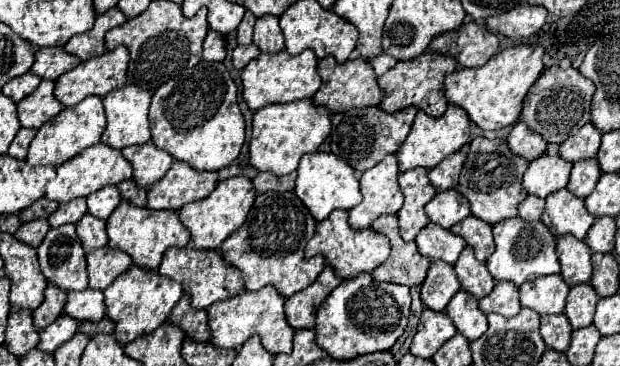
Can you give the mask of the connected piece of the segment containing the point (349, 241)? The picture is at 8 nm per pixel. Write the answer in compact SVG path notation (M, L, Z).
M332 212L328 220L322 220L316 226L314 238L306 246L306 258L312 258L316 254L322 254L330 266L334 266L336 274L342 278L352 278L360 272L372 272L376 266L380 266L390 252L390 244L386 236L380 236L380 232L372 232L372 228L354 230L348 224L348 212Z

